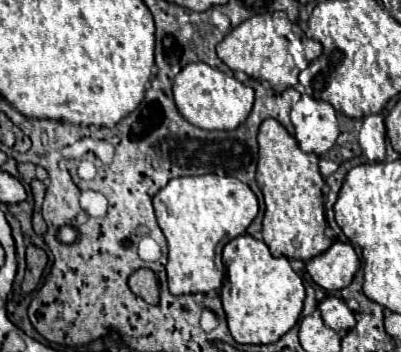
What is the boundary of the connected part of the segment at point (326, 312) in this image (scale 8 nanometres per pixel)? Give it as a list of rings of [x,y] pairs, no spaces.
[[[327,296],[323,302],[319,302],[319,312],[323,322],[335,332],[345,332],[355,326],[355,316],[341,298]]]

